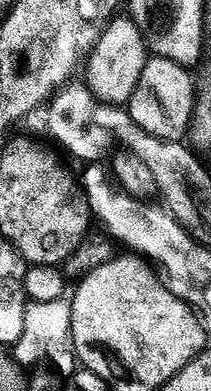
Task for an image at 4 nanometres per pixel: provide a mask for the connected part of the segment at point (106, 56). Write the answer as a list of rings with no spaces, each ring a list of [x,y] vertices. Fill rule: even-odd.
[[[113,17],[104,26],[104,32],[96,38],[96,43],[86,56],[83,82],[94,98],[102,103],[124,105],[142,77],[142,69],[150,58],[150,52],[144,45],[144,38],[131,17]]]

